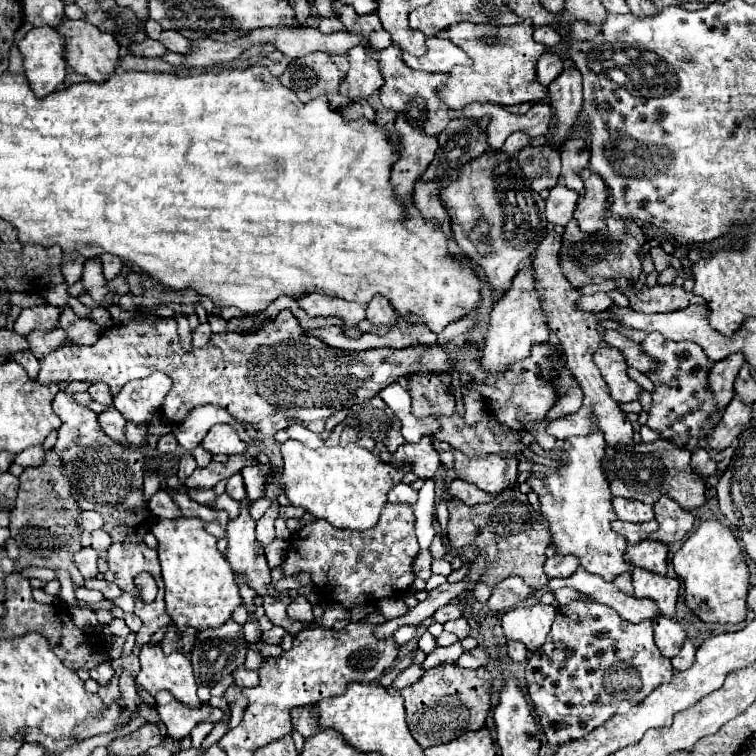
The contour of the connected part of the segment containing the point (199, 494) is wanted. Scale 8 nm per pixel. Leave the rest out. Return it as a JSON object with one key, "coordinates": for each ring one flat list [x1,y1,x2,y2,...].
{"coordinates":[[204,489,204,491,190,491,190,497,202,505,212,505,216,501,214,489]]}

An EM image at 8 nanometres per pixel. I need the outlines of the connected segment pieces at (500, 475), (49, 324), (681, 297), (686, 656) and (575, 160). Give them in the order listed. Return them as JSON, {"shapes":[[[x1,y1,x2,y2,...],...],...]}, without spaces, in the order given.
{"shapes":[[[454,451,456,477,476,485,478,489,498,495,516,485,518,459,512,455,486,455,480,459,466,459,464,453]],[[48,303,28,307,28,309,22,309,18,319,14,321,14,331,20,335,28,335,34,329,50,331,58,325,58,317,60,317,60,307,54,307]],[[620,277,616,279,616,289,622,291,630,299,630,307,640,313,670,313,688,305,706,305,702,297,696,297,694,293,688,293,682,287,672,285,654,285,652,289,644,287,638,295,634,295,632,283]],[[686,641,686,643,682,645,682,649,680,649,680,653,678,653,676,657,672,657,672,667,674,667,676,671,688,669,688,667,694,663,694,653,696,653,696,647,694,647,690,641]],[[568,139,564,145,560,145,560,157,562,157,562,171,558,181,576,193,584,195,584,185,578,175,578,171,588,167,590,151,584,139]]]}

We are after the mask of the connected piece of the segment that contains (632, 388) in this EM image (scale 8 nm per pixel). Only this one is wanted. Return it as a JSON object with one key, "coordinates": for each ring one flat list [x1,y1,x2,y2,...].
{"coordinates":[[602,345,594,351,592,355,594,363,598,365,604,381,608,383,608,389,610,389,610,395,616,403,624,403,624,401,634,401,638,399,638,391,640,391,640,385,634,383,626,369,626,361,622,357,622,353,614,347,608,347,608,345]]}

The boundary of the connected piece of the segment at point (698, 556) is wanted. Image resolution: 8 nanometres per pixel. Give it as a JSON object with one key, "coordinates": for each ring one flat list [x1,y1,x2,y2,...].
{"coordinates":[[704,521,672,557,672,567,686,587,686,605,710,623,738,623,746,619,748,565,734,533,718,521]]}

